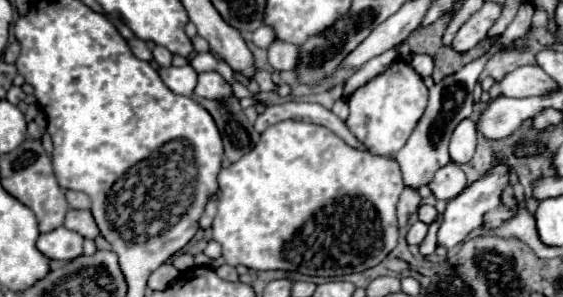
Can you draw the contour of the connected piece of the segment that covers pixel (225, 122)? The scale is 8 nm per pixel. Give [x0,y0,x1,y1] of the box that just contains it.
[197,99,259,161]

